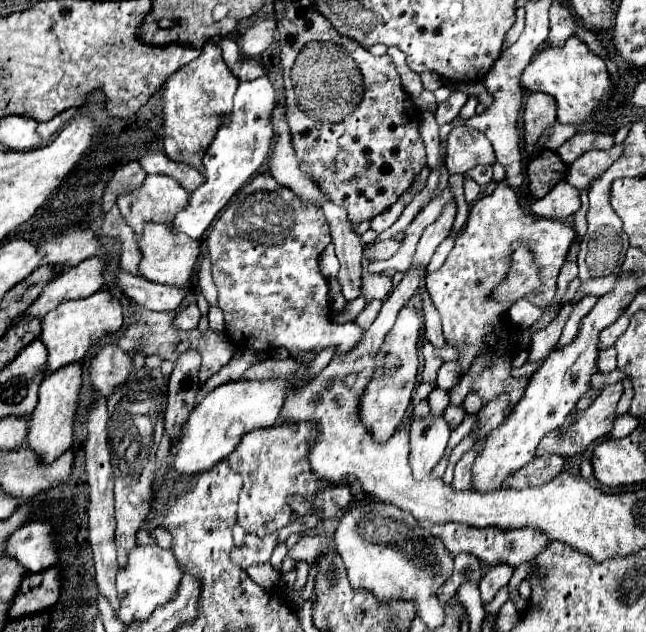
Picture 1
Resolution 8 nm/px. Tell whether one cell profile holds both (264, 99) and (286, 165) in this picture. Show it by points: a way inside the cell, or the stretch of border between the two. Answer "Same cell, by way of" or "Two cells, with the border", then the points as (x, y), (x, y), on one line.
Two cells, with the border (267, 162), (269, 153), (273, 148), (273, 141), (275, 138), (275, 130), (273, 129), (272, 118), (275, 107), (277, 106), (279, 100)

